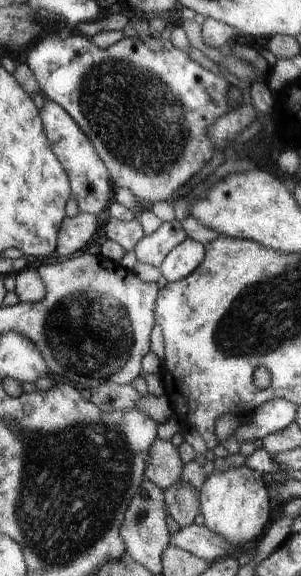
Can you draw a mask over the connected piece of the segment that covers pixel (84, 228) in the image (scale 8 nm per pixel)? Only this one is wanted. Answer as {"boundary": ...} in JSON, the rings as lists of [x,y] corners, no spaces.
{"boundary":[[[77,212],[73,216],[64,216],[57,231],[54,252],[61,258],[69,258],[86,251],[89,238],[95,234],[97,222],[95,215]]]}

